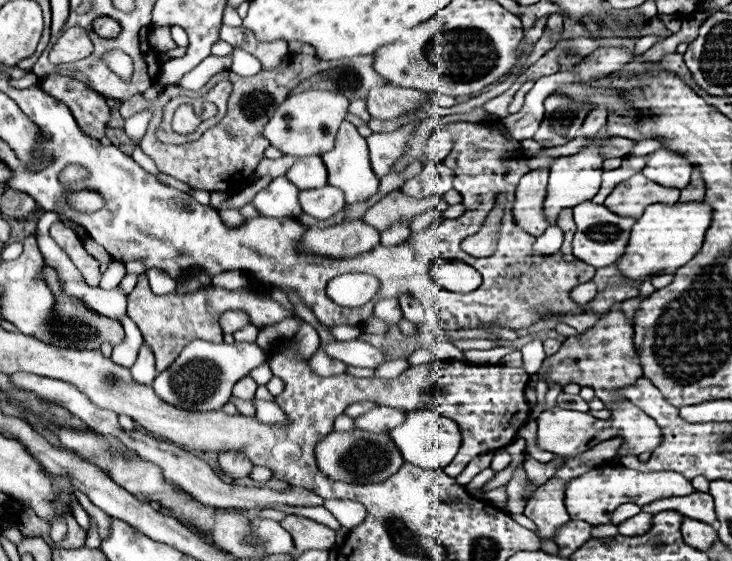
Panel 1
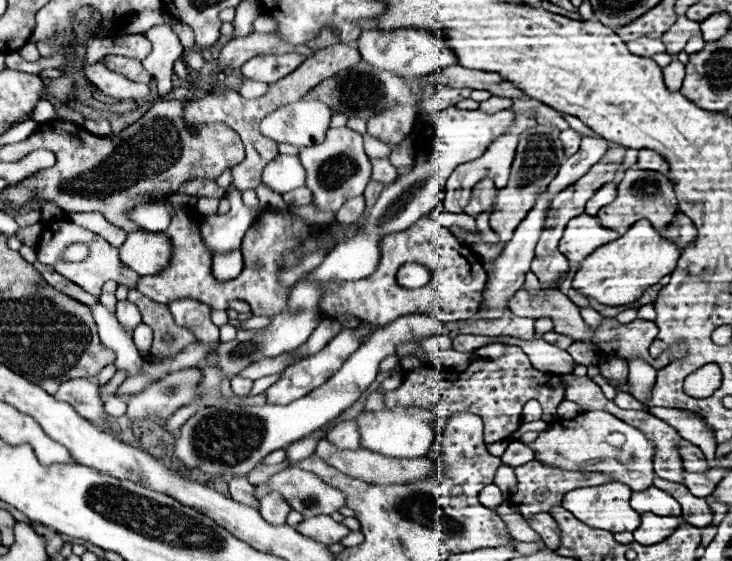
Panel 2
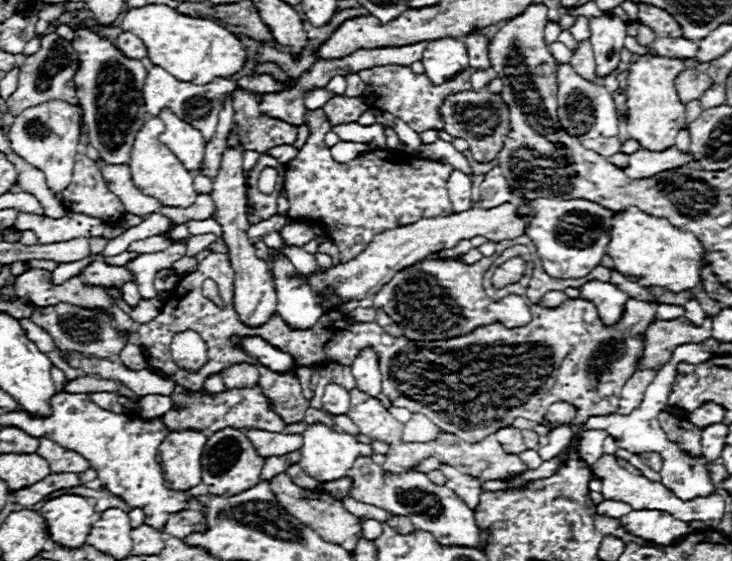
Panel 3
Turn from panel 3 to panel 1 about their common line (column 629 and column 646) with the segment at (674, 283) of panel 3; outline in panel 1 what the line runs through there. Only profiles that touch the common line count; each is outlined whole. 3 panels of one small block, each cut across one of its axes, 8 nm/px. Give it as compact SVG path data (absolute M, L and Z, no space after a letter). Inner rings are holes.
M706 202L686 204L652 204L636 220L632 228L632 240L624 256L616 262L620 272L630 280L642 280L658 274L674 274L678 268L688 264L702 248L704 234L712 222L712 208Z

